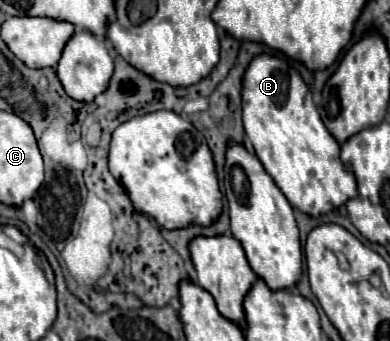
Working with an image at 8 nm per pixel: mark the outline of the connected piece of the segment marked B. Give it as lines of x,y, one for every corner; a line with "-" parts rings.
269,54
253,56
243,74
241,108
257,158
293,208
319,216
357,196
355,176
339,158
339,142
325,128
309,86
291,62

